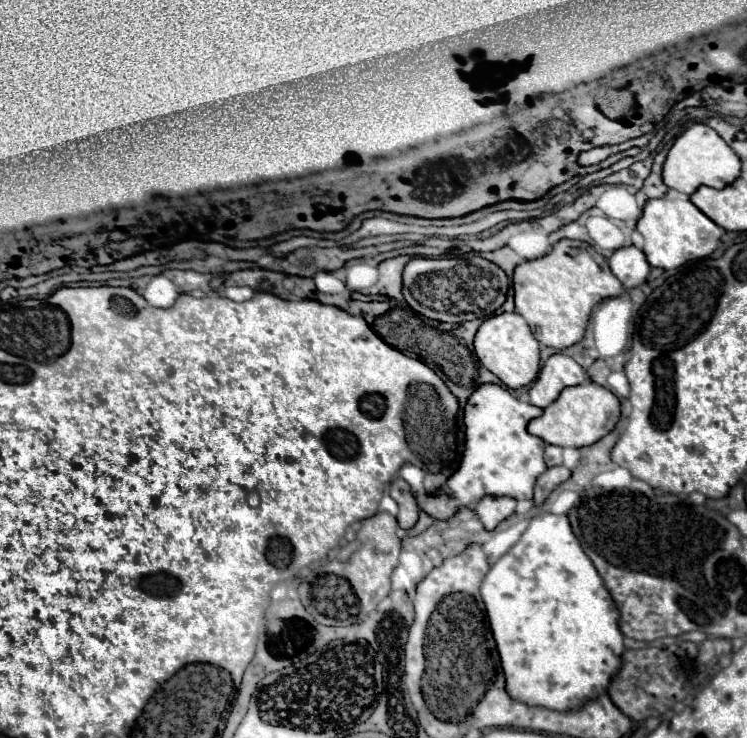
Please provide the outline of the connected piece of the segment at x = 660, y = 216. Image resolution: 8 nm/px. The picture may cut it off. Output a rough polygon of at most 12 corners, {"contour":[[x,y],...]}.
{"contour":[[669,189],[637,231],[649,265],[709,257],[725,233]]}

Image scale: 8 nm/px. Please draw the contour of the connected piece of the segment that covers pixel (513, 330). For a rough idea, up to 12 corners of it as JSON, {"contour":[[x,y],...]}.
{"contour":[[515,309],[475,335],[485,369],[509,389],[539,373],[539,343]]}

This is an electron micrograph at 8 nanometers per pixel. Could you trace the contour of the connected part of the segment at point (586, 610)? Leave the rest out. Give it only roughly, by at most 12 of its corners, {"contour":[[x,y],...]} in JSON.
{"contour":[[567,515],[483,545],[509,697],[607,693],[621,615]]}

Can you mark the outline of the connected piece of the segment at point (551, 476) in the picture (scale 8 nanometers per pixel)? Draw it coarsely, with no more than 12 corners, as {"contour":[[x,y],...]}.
{"contour":[[563,465],[547,469],[535,483],[533,503],[549,497],[571,477]]}

